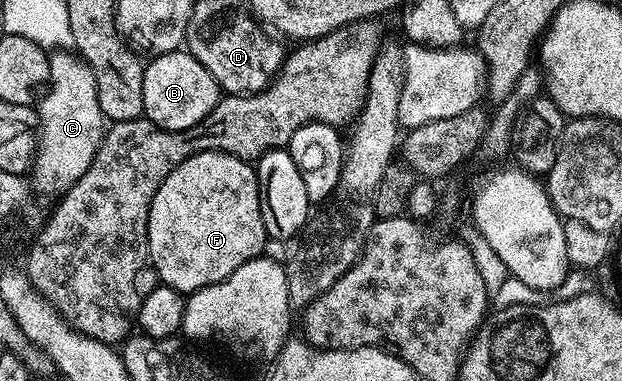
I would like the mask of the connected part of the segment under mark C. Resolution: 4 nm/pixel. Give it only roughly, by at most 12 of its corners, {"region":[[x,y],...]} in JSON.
{"region":[[50,56],[35,173],[69,188],[107,128],[91,67]]}

